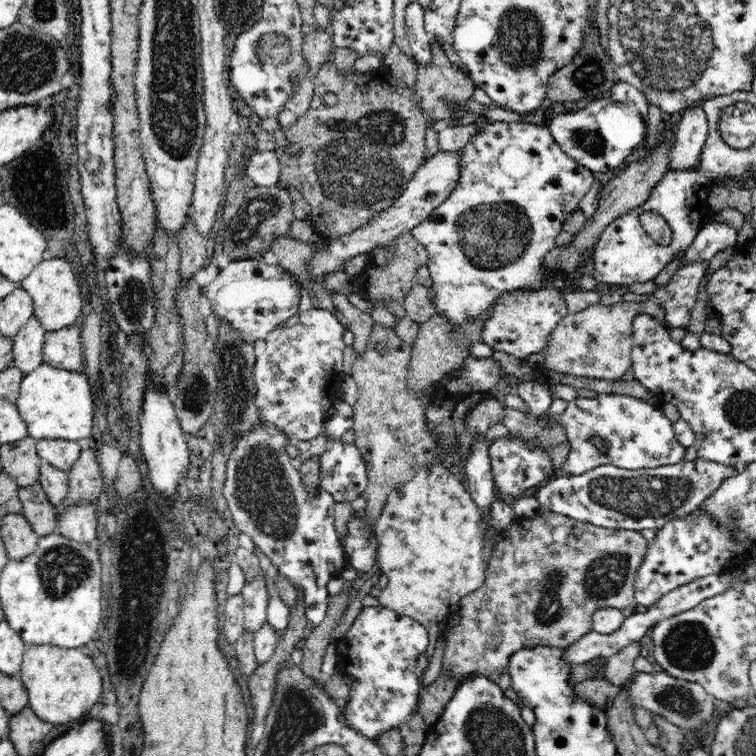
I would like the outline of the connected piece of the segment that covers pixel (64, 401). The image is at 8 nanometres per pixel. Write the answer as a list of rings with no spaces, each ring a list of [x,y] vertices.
[[[43,362],[24,376],[15,403],[28,427],[28,435],[37,441],[43,438],[78,441],[87,439],[92,432],[92,390],[88,378],[78,371],[59,369]]]

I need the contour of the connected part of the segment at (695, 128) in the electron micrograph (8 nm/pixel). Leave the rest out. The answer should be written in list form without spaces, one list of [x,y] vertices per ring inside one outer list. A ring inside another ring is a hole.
[[[701,103],[686,109],[675,132],[667,168],[670,171],[689,171],[699,162],[702,147],[708,136],[708,121]]]

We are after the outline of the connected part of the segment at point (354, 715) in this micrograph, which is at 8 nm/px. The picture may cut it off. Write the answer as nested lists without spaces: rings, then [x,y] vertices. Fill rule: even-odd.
[[[379,604],[377,607],[360,609],[346,636],[334,641],[338,656],[337,670],[351,680],[349,697],[343,705],[343,717],[350,727],[377,743],[386,730],[402,728],[400,724],[408,722],[410,714],[417,710],[421,691],[421,672],[417,668],[417,657],[426,652],[429,638],[430,634],[425,626],[388,607]]]

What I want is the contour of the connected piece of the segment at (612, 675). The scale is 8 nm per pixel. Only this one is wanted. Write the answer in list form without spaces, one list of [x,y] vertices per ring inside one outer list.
[[[632,642],[620,650],[618,653],[613,654],[606,658],[605,671],[603,676],[608,682],[622,687],[628,678],[634,672],[634,659],[638,658],[641,652],[640,642]]]

